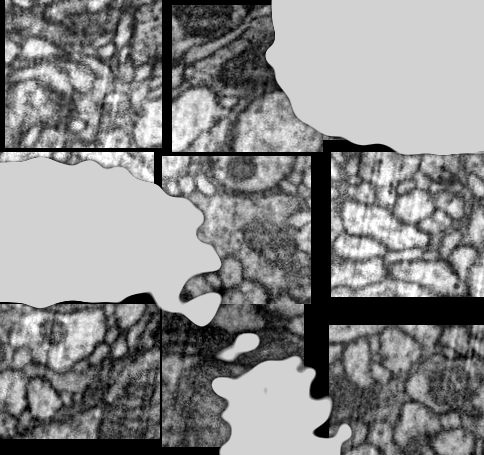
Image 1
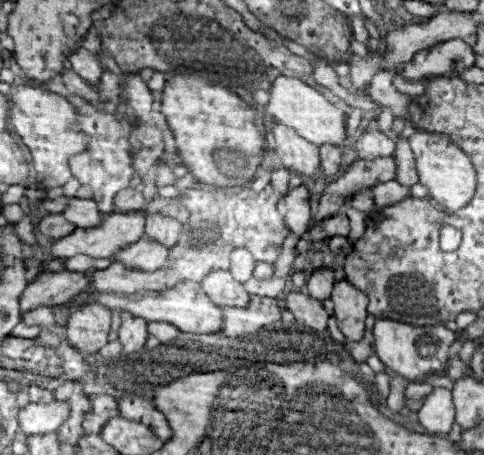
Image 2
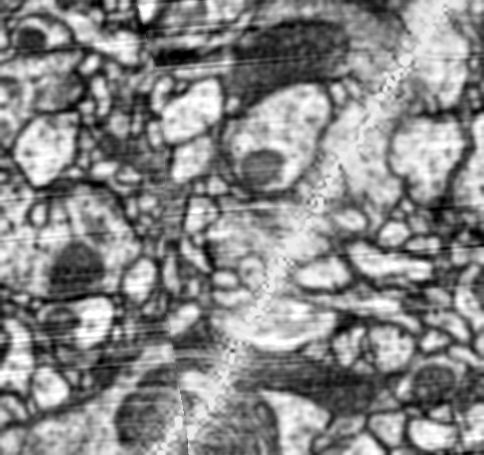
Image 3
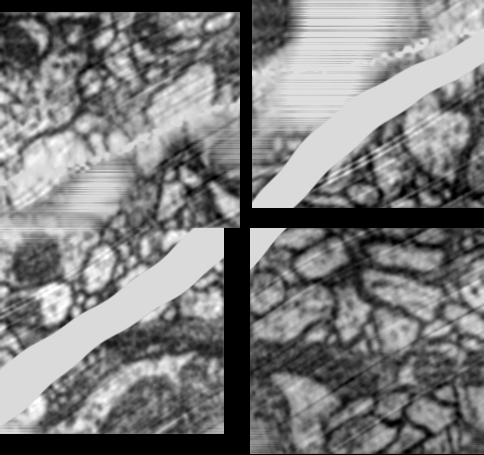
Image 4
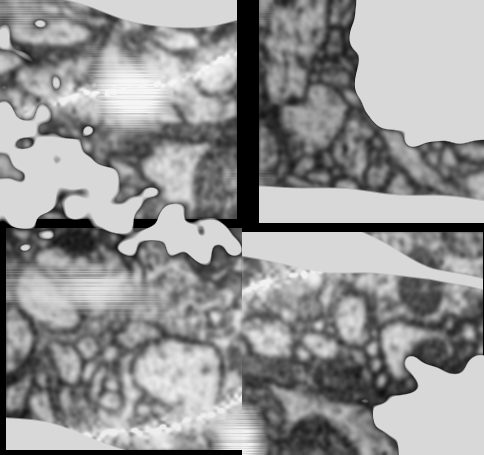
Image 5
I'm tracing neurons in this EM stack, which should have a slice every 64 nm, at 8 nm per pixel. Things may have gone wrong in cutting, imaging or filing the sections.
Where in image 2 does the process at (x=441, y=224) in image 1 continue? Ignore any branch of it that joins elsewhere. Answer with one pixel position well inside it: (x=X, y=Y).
(x=53, y=227)

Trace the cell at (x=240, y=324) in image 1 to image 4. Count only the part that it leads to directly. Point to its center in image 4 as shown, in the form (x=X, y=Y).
(x=208, y=304)

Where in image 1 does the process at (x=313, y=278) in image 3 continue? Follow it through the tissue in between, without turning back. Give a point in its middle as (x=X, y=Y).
(x=354, y=248)

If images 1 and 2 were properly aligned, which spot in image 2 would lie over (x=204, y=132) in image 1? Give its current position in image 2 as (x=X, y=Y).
(x=289, y=128)

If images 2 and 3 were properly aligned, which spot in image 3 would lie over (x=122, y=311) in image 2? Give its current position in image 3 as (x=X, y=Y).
(x=358, y=332)

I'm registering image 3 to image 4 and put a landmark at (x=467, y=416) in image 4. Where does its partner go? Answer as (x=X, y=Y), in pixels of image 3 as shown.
(x=465, y=433)

